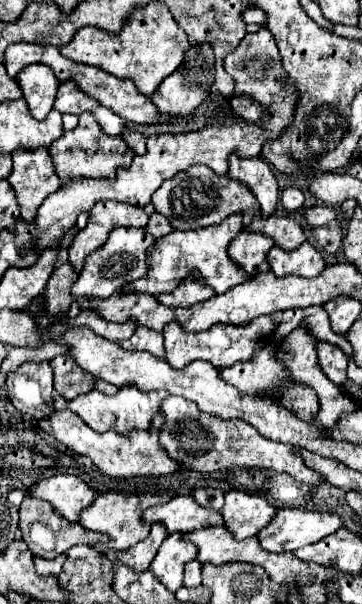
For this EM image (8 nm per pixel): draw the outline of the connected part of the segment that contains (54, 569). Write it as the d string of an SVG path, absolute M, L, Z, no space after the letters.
M35 556L35 570L37 570L39 574L53 574L53 576L57 576L57 574L61 572L63 560L65 560L65 556L57 556L57 558L53 558L53 560L45 560L45 558Z

